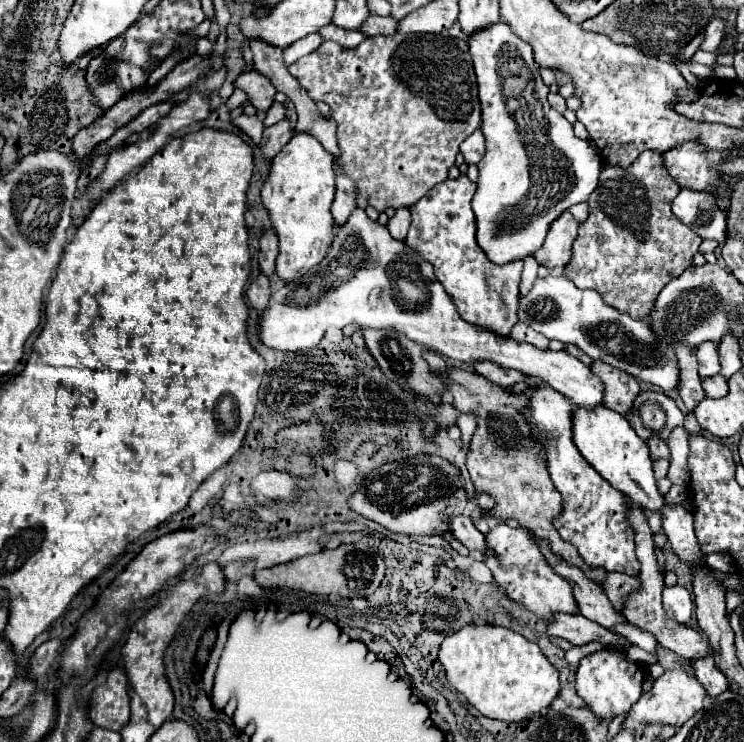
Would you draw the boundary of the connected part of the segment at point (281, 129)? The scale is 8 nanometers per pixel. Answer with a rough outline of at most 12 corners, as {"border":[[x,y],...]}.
{"border":[[288,118],[266,128],[260,148],[272,160],[294,136]]}

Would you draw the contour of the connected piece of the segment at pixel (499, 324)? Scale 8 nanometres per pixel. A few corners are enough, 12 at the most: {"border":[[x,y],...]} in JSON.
{"border":[[476,182],[410,206],[406,236],[462,318],[506,336],[522,260],[476,242]]}

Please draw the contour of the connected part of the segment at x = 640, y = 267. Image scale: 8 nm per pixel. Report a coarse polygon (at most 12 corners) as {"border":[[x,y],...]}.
{"border":[[658,152],[604,166],[564,276],[642,320],[698,252]]}

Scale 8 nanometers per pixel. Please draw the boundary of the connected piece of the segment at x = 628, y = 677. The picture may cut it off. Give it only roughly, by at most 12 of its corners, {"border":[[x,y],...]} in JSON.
{"border":[[624,650],[580,662],[576,692],[598,720],[626,714],[646,670]]}

